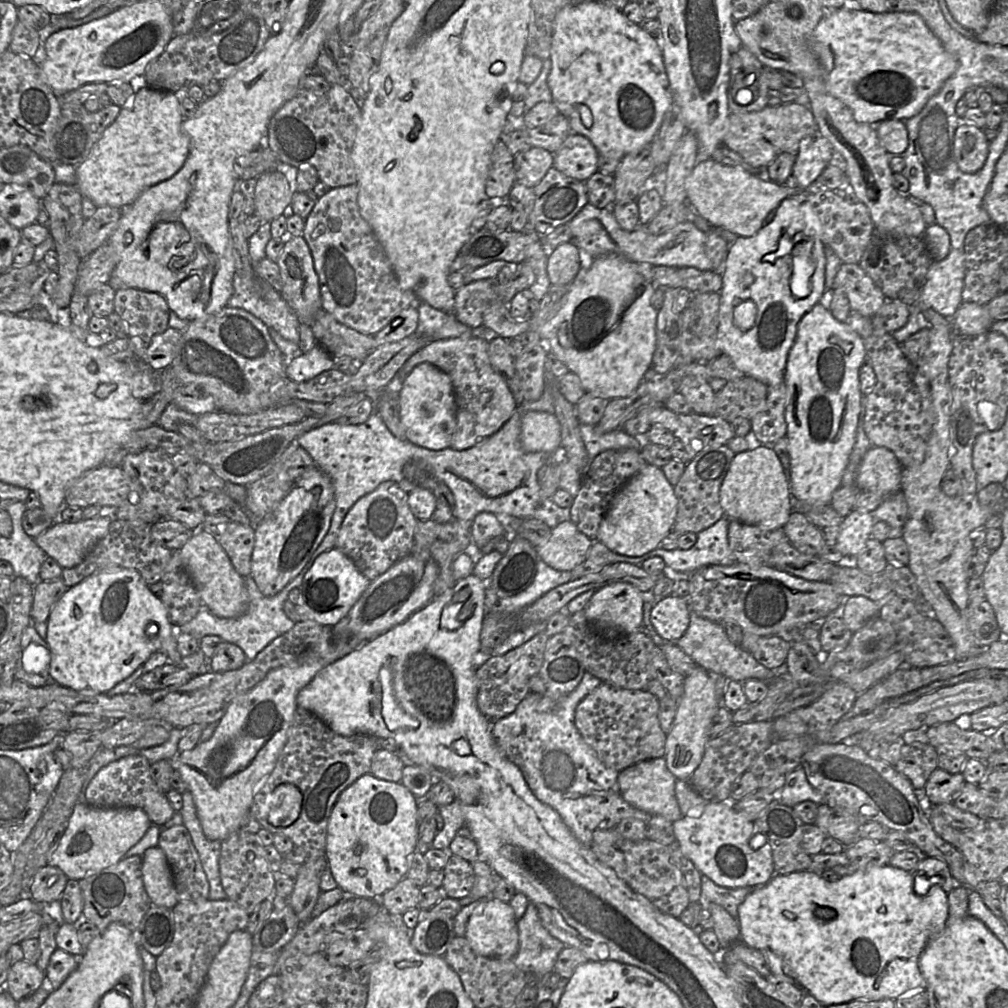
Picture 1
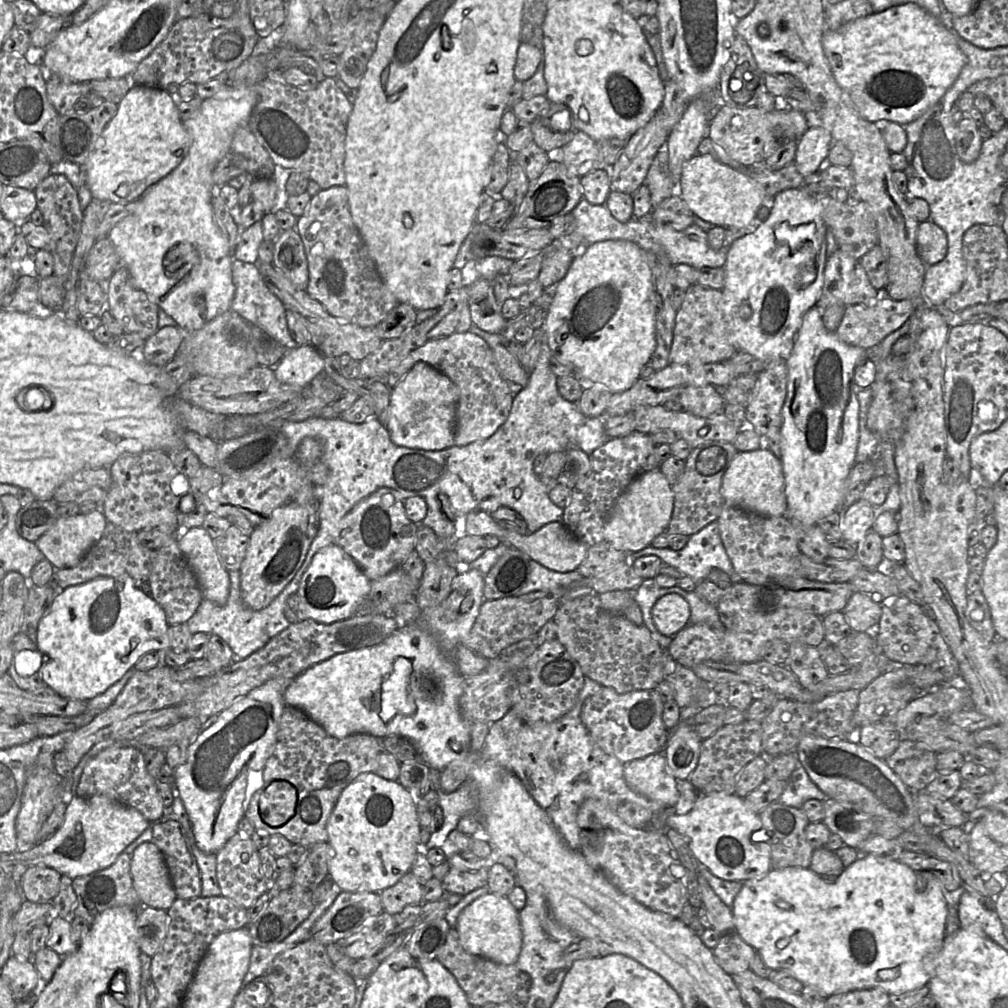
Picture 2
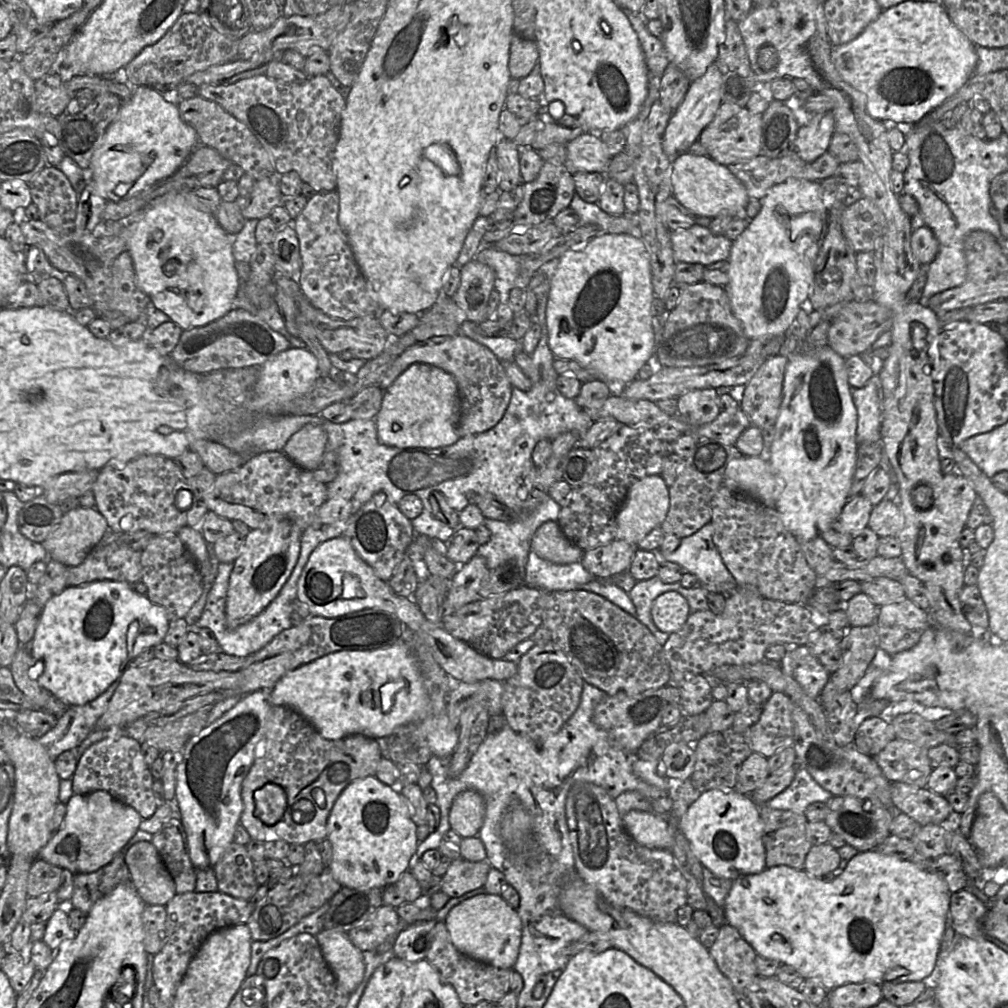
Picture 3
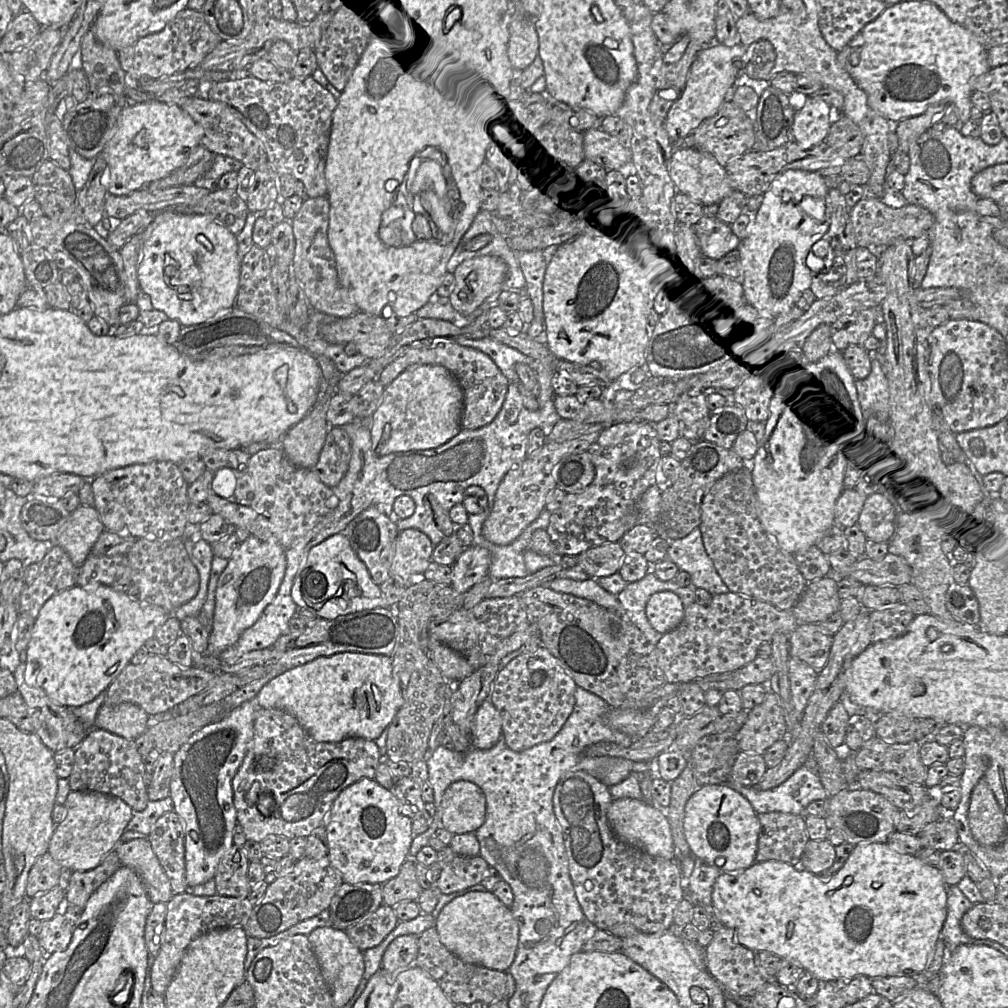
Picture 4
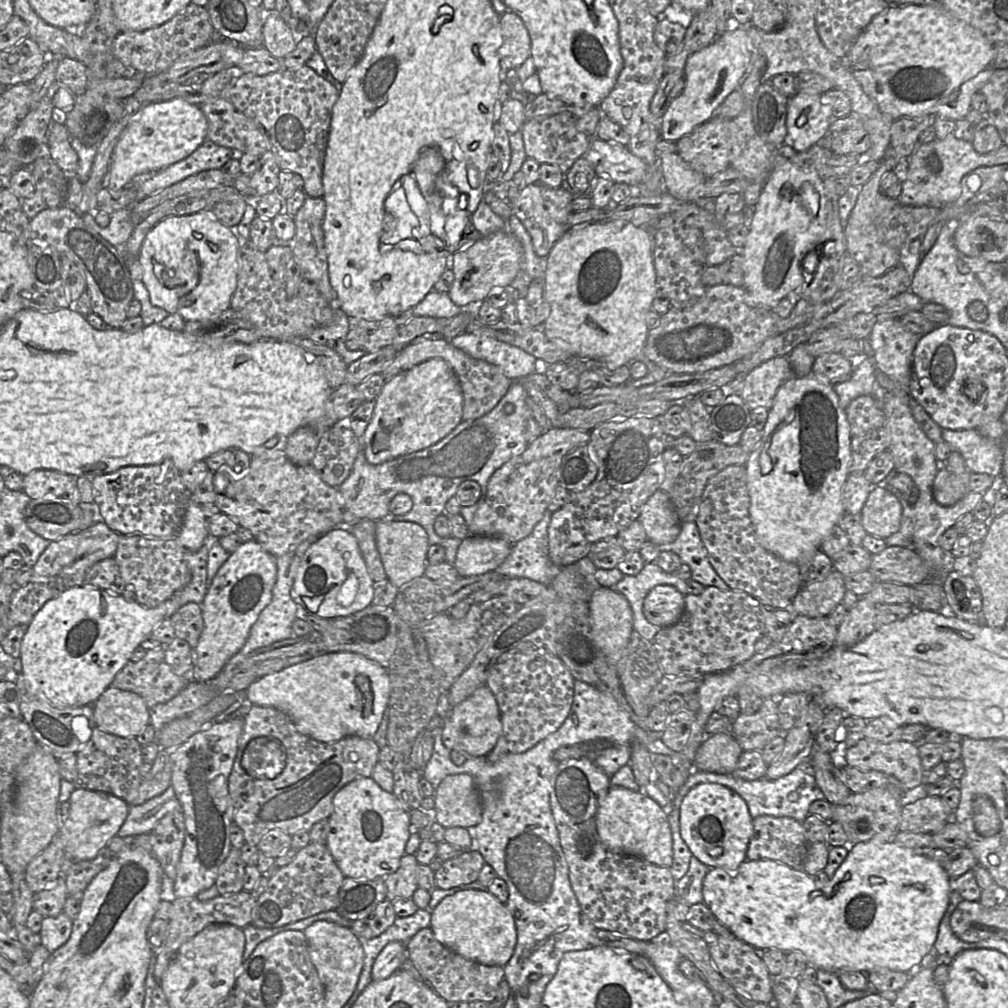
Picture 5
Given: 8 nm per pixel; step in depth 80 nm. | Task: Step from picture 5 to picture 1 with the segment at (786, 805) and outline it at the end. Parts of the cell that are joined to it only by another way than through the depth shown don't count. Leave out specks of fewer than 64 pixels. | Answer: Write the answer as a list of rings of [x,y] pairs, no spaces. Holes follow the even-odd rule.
[[[801,766],[786,774],[784,786],[773,792],[773,799],[789,807],[805,800],[811,800],[818,805],[825,803],[821,794],[809,783]]]

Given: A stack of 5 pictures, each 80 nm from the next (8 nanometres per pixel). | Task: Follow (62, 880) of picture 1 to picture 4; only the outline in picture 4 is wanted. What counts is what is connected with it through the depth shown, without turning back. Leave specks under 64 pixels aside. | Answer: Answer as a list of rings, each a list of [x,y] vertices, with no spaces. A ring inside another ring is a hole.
[[[48,851],[41,855],[29,871],[26,896],[33,898],[57,886],[61,869],[60,864],[53,859]]]

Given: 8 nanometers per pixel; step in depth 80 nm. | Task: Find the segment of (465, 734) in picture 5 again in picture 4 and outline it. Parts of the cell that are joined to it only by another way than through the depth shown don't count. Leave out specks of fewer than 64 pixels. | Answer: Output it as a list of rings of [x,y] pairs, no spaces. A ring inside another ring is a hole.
[[[490,698],[477,709],[471,730],[471,747],[486,750],[496,745],[502,737],[502,720]]]

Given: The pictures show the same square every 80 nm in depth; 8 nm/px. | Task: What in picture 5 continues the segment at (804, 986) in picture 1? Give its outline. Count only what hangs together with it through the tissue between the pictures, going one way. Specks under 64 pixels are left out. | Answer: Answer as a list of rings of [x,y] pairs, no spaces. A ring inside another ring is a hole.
[[[871,839],[852,846],[846,859],[822,889],[816,887],[812,875],[804,870],[793,869],[783,862],[762,859],[744,860],[733,871],[727,871],[719,867],[711,868],[703,879],[702,894],[703,903],[712,911],[716,919],[726,926],[739,940],[751,945],[756,950],[776,948],[786,953],[798,950],[806,956],[808,964],[833,972],[841,970],[869,972],[877,968],[887,968],[912,973],[919,966],[923,957],[931,950],[934,950],[933,945],[937,937],[938,928],[949,905],[950,877],[943,867],[926,855],[917,854],[895,841],[885,842]]]

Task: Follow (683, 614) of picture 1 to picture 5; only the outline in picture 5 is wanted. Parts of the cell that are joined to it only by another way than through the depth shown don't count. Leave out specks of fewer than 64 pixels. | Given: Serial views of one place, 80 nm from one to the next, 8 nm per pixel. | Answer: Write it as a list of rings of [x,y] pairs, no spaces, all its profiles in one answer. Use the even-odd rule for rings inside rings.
[[[657,585],[644,599],[645,618],[659,628],[676,624],[685,610],[685,595],[670,585]]]

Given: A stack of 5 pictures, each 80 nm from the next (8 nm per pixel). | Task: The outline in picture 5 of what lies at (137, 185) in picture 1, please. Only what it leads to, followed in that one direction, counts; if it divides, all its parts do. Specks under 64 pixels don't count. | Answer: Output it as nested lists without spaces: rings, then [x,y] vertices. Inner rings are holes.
[[[180,98],[144,103],[113,150],[107,189],[122,190],[140,174],[157,173],[187,158],[207,139],[207,128],[207,118],[199,105]]]

